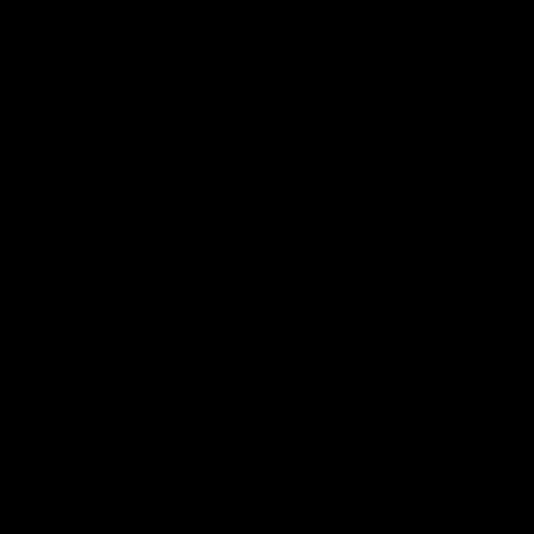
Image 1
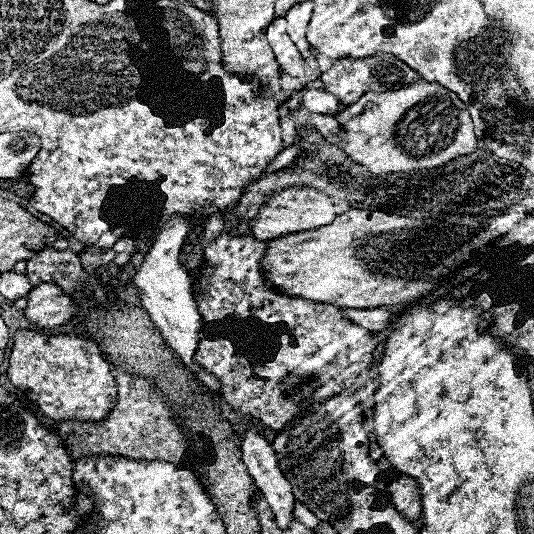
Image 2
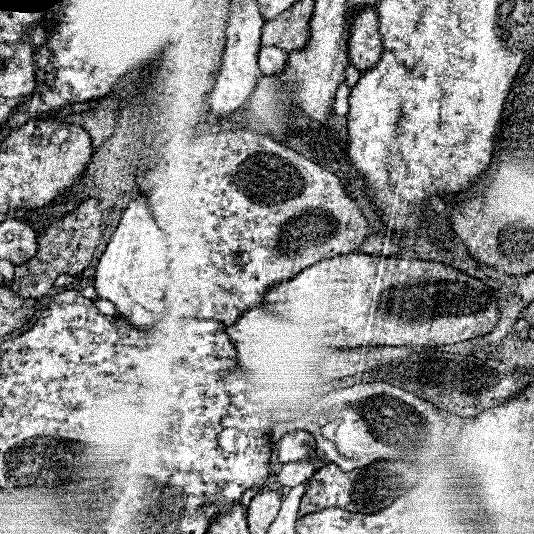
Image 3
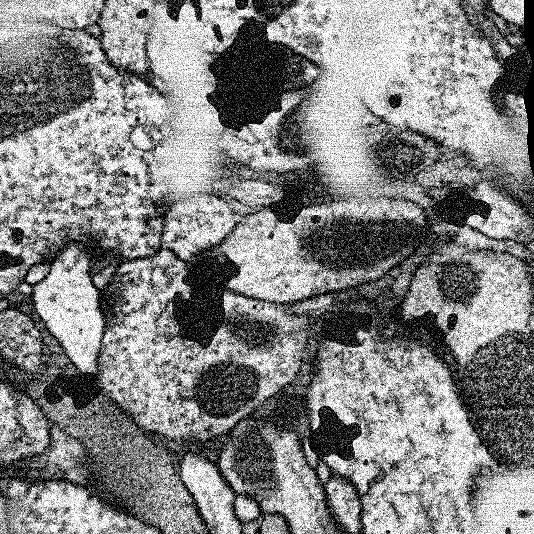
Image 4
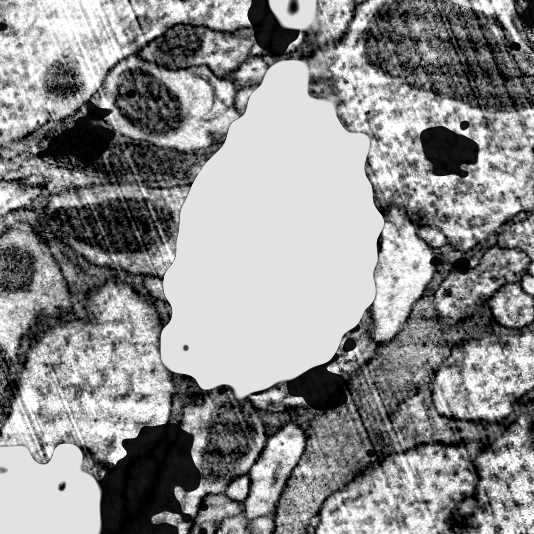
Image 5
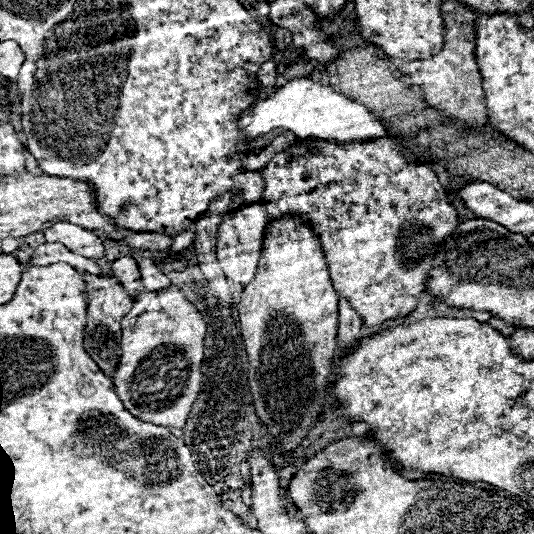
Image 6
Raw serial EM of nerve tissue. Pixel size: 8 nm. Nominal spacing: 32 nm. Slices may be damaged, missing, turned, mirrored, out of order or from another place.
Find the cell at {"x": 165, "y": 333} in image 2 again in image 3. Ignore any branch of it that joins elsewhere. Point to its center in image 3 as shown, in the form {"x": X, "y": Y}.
{"x": 130, "y": 271}

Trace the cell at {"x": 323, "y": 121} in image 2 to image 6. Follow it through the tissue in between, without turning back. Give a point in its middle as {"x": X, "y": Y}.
{"x": 153, "y": 280}

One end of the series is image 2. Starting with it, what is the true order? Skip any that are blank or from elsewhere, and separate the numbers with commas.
2, 6, 5, 4, 3

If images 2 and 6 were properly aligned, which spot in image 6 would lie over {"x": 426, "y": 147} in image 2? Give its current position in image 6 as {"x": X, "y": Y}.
{"x": 179, "y": 378}

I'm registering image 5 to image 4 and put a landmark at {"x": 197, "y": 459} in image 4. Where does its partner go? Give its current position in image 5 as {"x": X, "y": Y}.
{"x": 285, "y": 432}

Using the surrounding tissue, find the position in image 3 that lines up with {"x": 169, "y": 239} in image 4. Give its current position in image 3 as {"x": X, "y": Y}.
{"x": 238, "y": 335}

